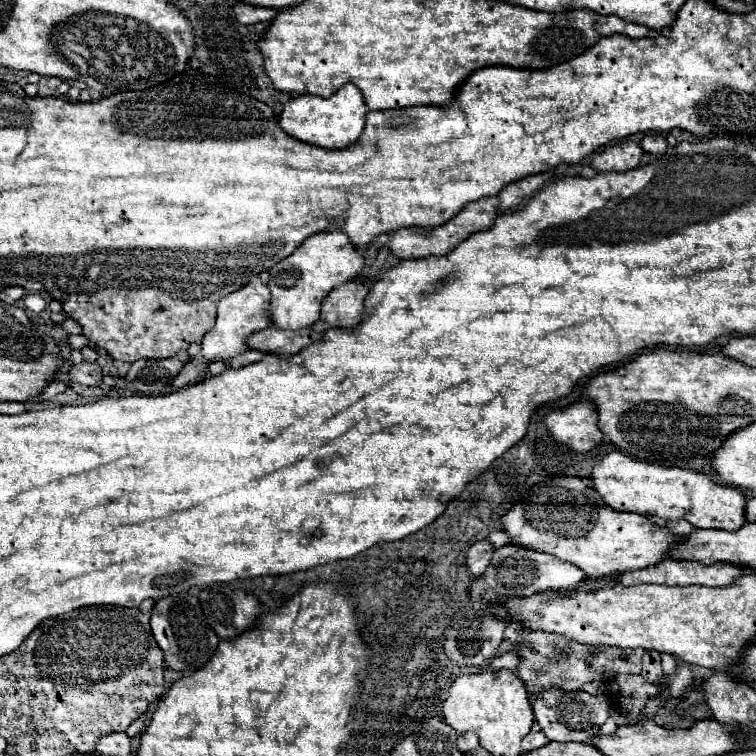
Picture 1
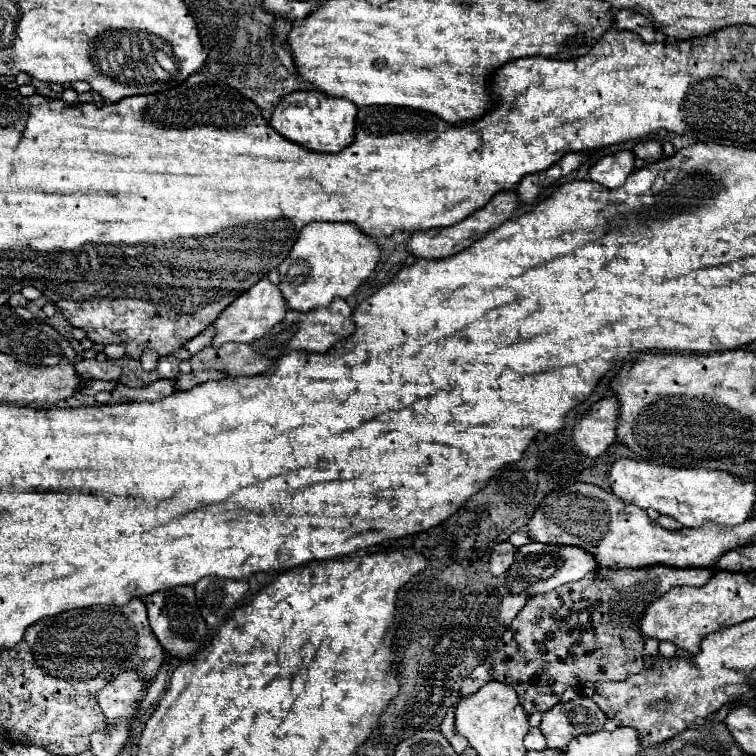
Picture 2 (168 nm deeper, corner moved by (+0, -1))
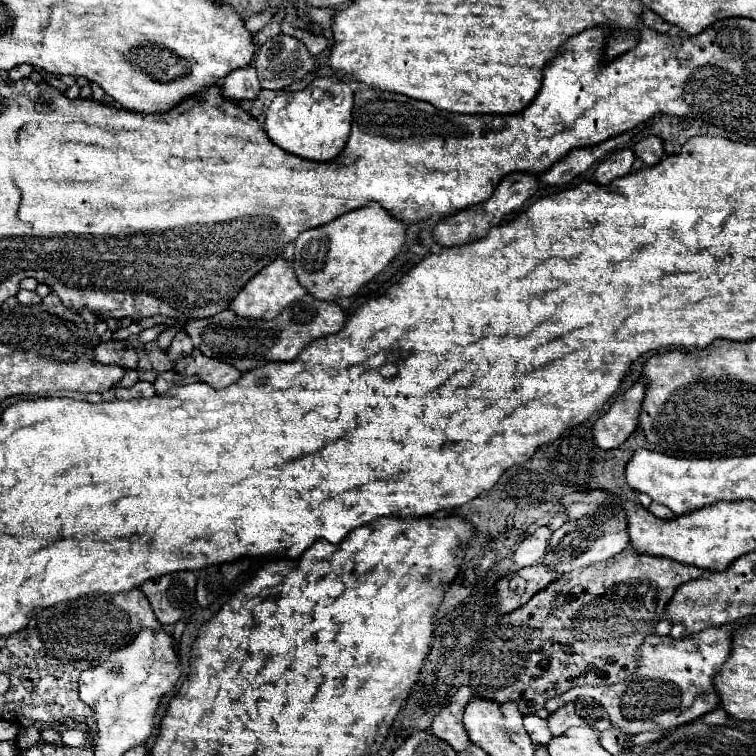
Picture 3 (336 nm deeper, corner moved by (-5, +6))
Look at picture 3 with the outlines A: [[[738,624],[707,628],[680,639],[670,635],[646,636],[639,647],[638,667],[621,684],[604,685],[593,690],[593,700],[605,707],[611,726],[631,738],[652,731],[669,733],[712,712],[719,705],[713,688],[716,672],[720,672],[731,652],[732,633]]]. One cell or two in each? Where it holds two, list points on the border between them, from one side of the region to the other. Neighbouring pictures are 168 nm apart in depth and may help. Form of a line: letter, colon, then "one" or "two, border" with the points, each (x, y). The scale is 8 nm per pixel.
A: one

